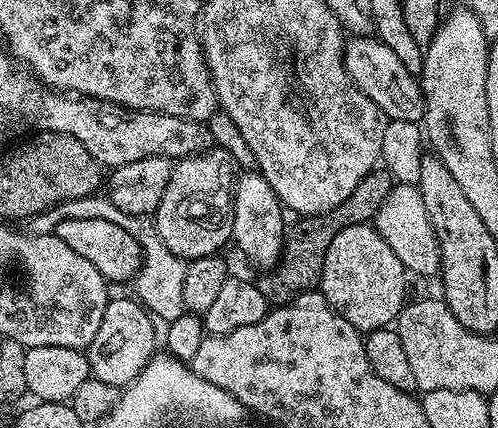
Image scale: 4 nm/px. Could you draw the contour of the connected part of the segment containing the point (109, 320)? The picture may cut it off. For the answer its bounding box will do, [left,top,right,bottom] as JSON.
[88,299,156,386]

